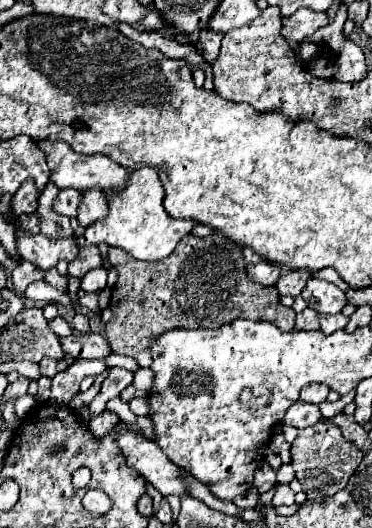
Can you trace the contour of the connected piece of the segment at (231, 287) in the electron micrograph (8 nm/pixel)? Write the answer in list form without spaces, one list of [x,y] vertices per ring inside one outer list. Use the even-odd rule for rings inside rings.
[[[213,230],[213,234],[209,234],[207,238],[197,238],[191,234],[181,238],[173,254],[161,262],[141,262],[137,258],[129,258],[129,254],[117,248],[109,248],[109,260],[119,274],[119,280],[113,286],[113,294],[109,302],[113,316],[105,324],[107,340],[115,354],[125,354],[137,360],[137,364],[143,368],[149,368],[149,362],[151,362],[149,346],[153,338],[173,328],[219,328],[237,318],[265,320],[265,322],[275,324],[281,330],[293,330],[295,326],[293,308],[287,308],[281,304],[279,292],[275,286],[261,286],[249,280],[247,270],[245,270],[243,248],[219,230]]]

